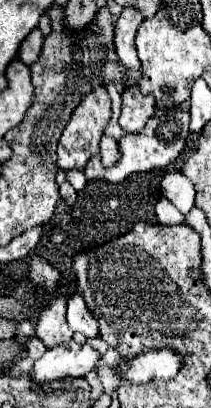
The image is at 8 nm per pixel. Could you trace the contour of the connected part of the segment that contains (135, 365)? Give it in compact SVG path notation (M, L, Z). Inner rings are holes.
M155 350L135 360L119 360L119 376L131 382L171 380L181 368L181 356L173 350Z

